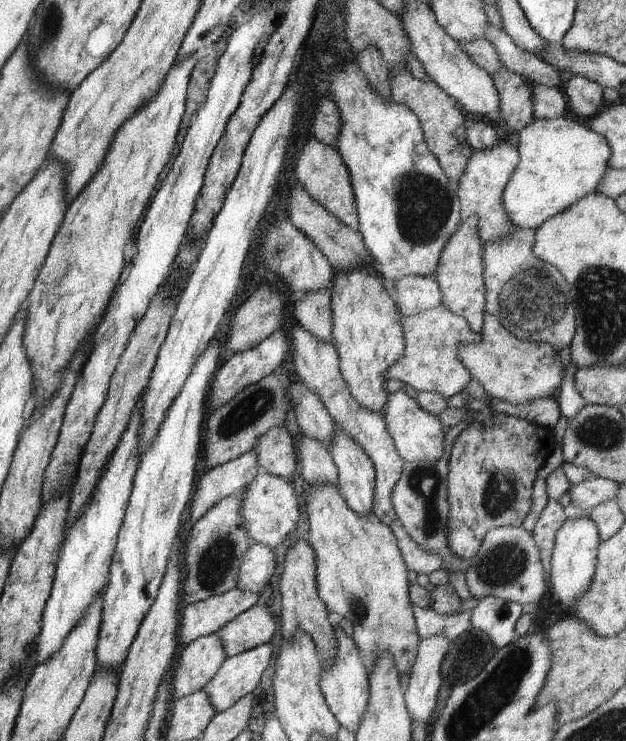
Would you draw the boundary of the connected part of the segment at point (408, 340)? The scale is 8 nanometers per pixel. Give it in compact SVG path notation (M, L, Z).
M442 305L418 312L416 316L402 316L401 327L405 349L402 356L385 372L387 379L404 382L414 390L441 394L445 399L466 391L472 378L468 369L458 360L457 350L462 345L480 342L482 335L474 332L465 318Z

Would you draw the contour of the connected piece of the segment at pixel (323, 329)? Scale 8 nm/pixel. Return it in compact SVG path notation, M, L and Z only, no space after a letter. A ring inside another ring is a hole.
M330 288L306 291L293 303L291 315L318 340L333 342Z

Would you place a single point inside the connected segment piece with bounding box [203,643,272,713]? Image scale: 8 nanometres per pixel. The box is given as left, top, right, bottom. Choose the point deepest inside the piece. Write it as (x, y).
(239, 675)

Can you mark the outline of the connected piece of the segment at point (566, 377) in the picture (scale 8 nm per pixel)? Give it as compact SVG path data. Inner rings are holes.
M565 346L558 354L563 366L563 379L558 395L559 411L570 422L586 404L575 387L575 372L578 368L571 359L569 346Z

